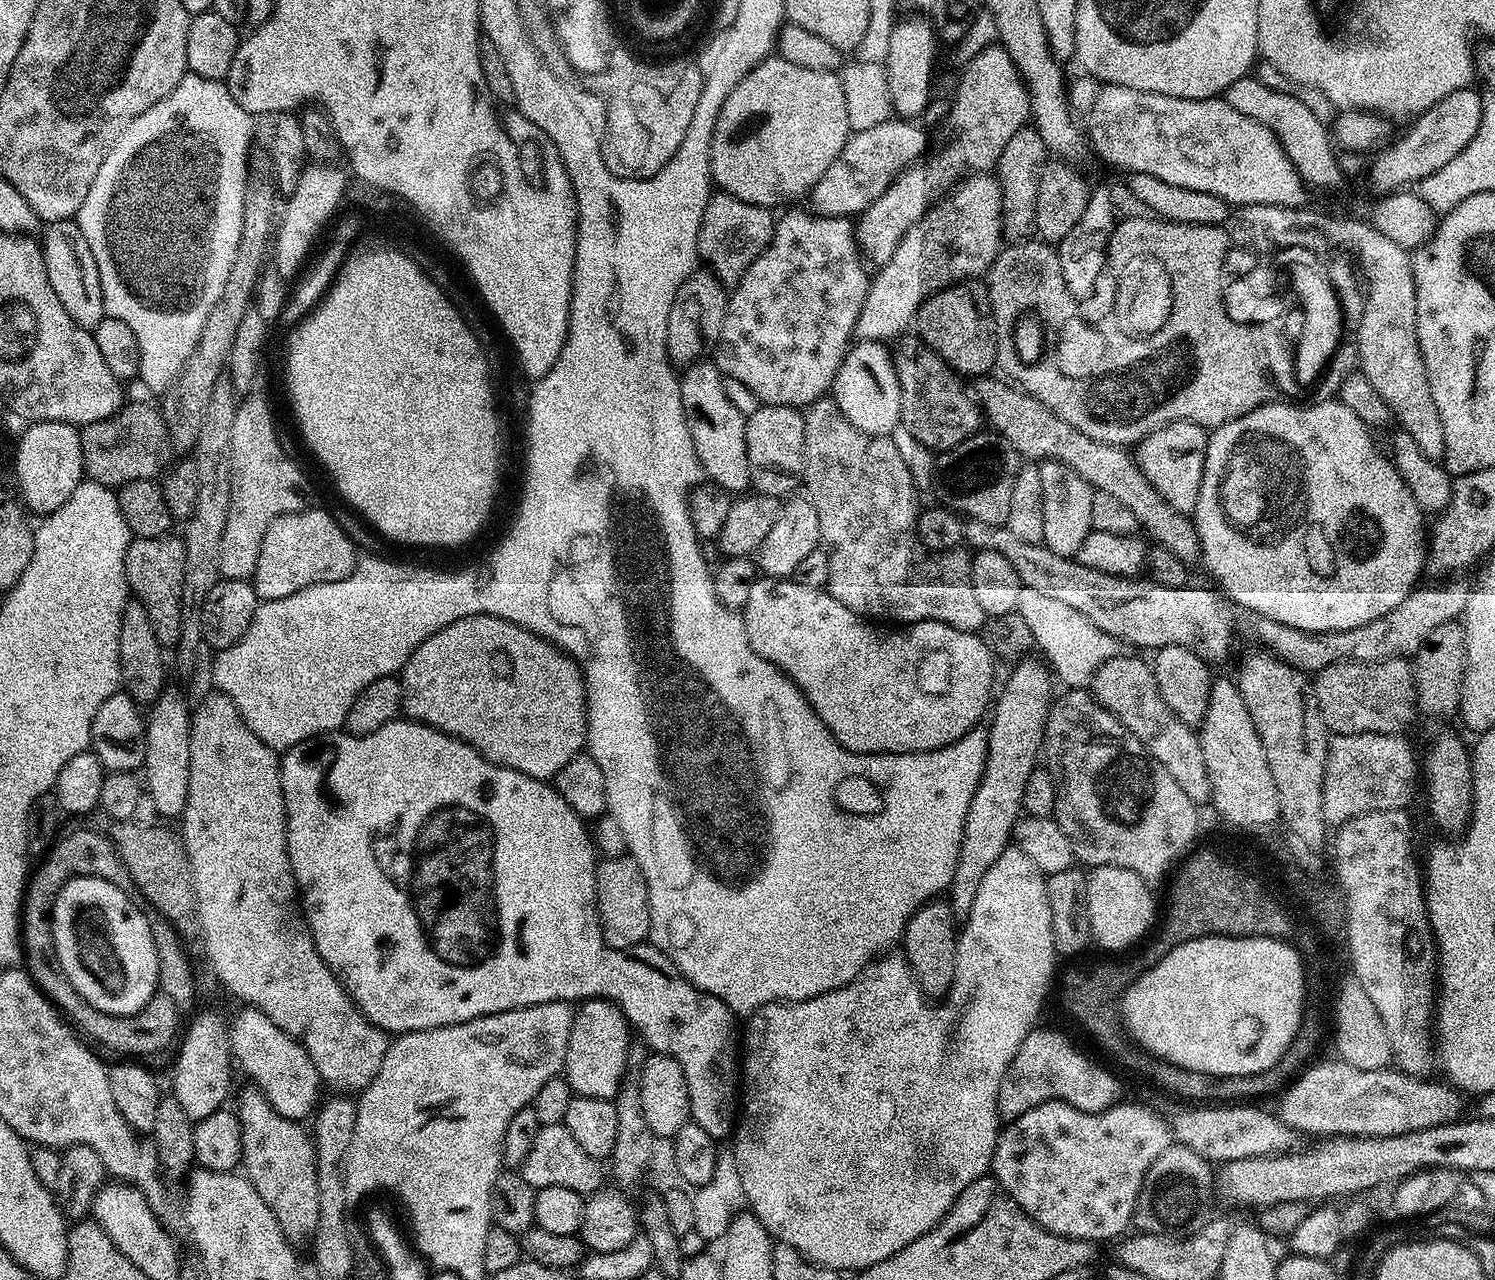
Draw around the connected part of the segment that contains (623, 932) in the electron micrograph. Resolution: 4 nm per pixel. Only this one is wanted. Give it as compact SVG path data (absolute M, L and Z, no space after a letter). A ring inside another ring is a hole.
M627 854L604 856L596 866L596 913L600 915L600 929L606 946L632 950L635 944L648 940L650 926L650 898L646 878Z

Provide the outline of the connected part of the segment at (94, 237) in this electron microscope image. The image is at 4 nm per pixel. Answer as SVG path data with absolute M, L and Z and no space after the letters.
M186 74L182 82L162 102L150 106L134 122L130 122L122 130L122 134L112 144L112 149L106 154L102 166L98 166L98 174L94 177L94 183L90 186L90 194L86 194L86 202L82 202L80 213L75 216L82 234L86 234L86 243L90 245L90 251L94 254L94 262L98 262L98 274L102 278L102 298L104 299L105 313L130 326L134 330L134 338L138 342L140 351L140 375L148 388L164 390L172 383L173 378L182 370L186 358L194 352L194 346L198 342L198 334L202 334L202 326L210 315L210 309L218 297L222 295L222 289L226 287L226 278L230 275L230 266L234 262L234 254L238 250L238 238L242 238L242 206L246 194L246 178L248 177L248 157L252 144L252 124L254 117L230 94L227 83L224 80L211 80Z

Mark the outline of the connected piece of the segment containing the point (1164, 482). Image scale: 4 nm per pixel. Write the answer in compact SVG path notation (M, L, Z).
M1175 420L1169 424L1161 424L1159 428L1145 436L1135 445L1136 465L1146 474L1146 482L1174 506L1174 510L1185 514L1196 511L1198 490L1202 490L1202 474L1206 462L1206 446L1208 445L1209 429L1189 420Z

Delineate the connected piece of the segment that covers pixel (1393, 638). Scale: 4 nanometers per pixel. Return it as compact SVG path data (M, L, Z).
M1448 578L1443 582L1428 582L1432 584L1418 586L1399 606L1394 606L1390 614L1382 614L1382 618L1374 618L1374 622L1366 622L1366 626L1354 626L1354 630L1311 632L1284 624L1284 656L1280 660L1300 672L1315 674L1326 670L1326 666L1344 664L1347 660L1378 662L1414 658L1422 642L1430 638L1430 633L1437 626L1442 626L1442 622L1447 620L1460 620L1463 617L1470 584L1460 579L1464 578Z

